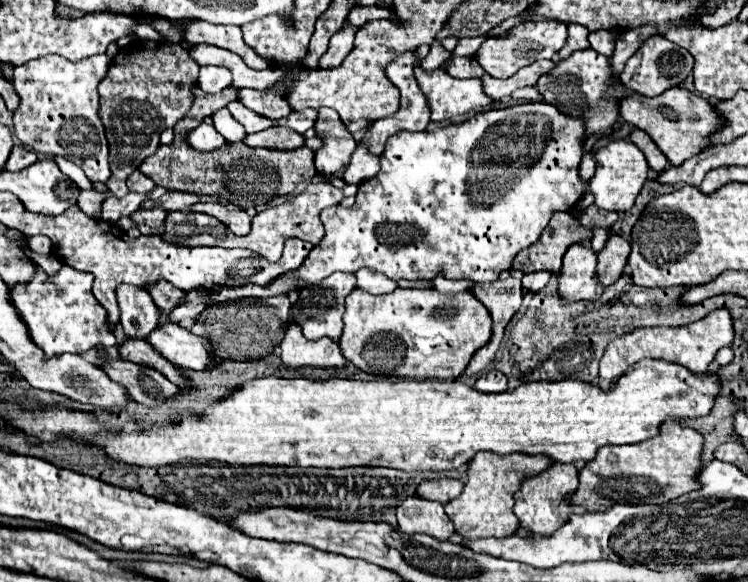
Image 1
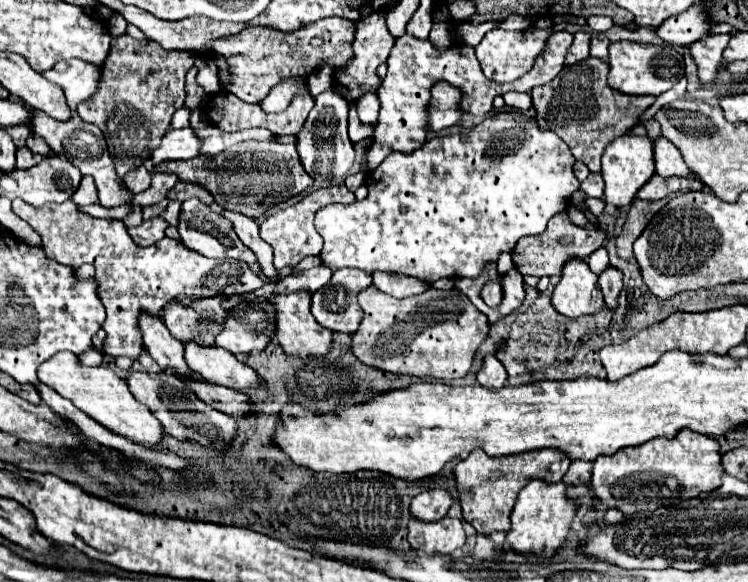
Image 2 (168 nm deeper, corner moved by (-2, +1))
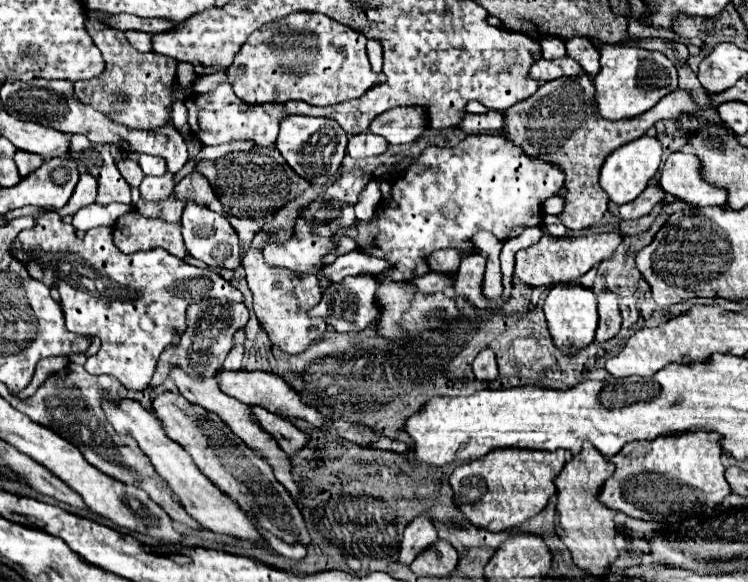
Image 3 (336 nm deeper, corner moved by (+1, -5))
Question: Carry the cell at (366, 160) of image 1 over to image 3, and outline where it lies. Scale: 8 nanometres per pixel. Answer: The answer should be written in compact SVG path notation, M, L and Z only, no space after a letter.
M368 40L368 58L370 58L372 72L382 74L382 46L378 40Z

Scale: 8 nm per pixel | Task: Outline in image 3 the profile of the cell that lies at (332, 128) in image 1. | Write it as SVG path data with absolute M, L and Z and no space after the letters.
M290 116L282 120L280 134L276 140L278 150L292 166L292 170L308 180L312 186L328 186L332 184L338 174L342 160L346 156L348 134L340 128L340 124L332 118L310 118L310 116Z

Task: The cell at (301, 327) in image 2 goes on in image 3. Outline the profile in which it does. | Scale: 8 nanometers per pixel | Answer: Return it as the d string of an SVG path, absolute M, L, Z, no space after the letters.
M242 248L242 268L246 272L248 288L254 294L254 312L258 316L260 326L268 332L270 340L286 354L300 354L304 352L316 338L320 338L326 330L326 324L308 316L308 310L316 306L322 298L320 284L316 276L296 274L290 270L272 270L260 250Z

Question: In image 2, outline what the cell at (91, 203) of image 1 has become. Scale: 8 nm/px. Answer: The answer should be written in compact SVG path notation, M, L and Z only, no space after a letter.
M123 34L119 38L111 38L111 48L107 58L101 64L101 78L99 78L99 92L95 96L83 100L77 106L77 112L81 120L97 124L105 136L105 142L109 146L109 154L115 162L117 174L123 178L127 172L141 166L145 160L149 160L151 150L159 146L163 134L171 126L171 118L177 108L185 104L185 74L187 68L191 68L195 62L195 54L181 52L181 50L165 50L159 44L151 40L133 40L129 34Z

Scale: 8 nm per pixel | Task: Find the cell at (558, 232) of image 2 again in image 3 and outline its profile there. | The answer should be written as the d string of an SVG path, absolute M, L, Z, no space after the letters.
M544 232L540 242L528 248L522 248L516 254L514 276L528 286L554 286L556 282L576 282L596 262L610 258L616 246L620 244L620 240L622 240L620 234L586 234L586 236L558 238L558 236Z

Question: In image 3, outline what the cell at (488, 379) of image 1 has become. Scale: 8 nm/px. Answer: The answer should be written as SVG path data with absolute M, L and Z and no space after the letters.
M484 348L476 358L474 358L474 376L480 382L492 382L498 378L498 366L496 366L496 358L494 352L490 348Z

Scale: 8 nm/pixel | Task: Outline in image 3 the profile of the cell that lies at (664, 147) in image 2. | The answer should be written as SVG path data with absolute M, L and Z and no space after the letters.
M672 152L664 162L660 188L676 200L692 206L722 206L726 204L726 190L708 184L700 172L700 162L690 152Z

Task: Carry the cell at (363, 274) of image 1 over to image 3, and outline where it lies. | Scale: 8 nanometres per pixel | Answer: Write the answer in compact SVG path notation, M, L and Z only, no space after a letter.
M432 272L432 274L426 274L424 278L414 278L414 280L408 280L406 284L412 286L414 290L422 292L422 294L434 294L434 292L440 292L440 290L446 290L448 286L452 286L452 278L450 276L444 276L444 274L438 274L438 272Z

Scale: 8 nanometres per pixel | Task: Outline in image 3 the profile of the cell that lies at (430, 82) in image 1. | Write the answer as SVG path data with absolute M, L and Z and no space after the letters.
M422 106L392 108L372 122L370 132L384 136L390 144L408 144L418 140L424 130L428 130L428 122L428 110Z

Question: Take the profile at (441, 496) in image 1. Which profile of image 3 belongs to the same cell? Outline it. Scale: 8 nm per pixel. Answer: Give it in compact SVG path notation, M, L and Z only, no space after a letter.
M428 512L418 514L404 530L404 540L400 544L400 562L410 564L420 550L432 546L432 542L436 540L438 540L438 532Z

